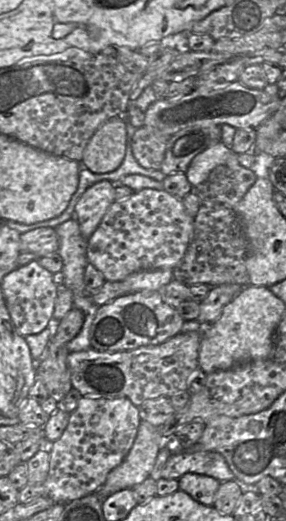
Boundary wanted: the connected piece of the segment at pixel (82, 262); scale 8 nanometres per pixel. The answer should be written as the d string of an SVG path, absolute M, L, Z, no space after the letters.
M75 218L60 224L55 230L59 238L58 252L63 261L65 287L72 291L73 308L84 314L81 330L66 344L66 348L69 352L86 351L90 349L90 328L99 307L87 298L84 284L88 241L82 236Z

